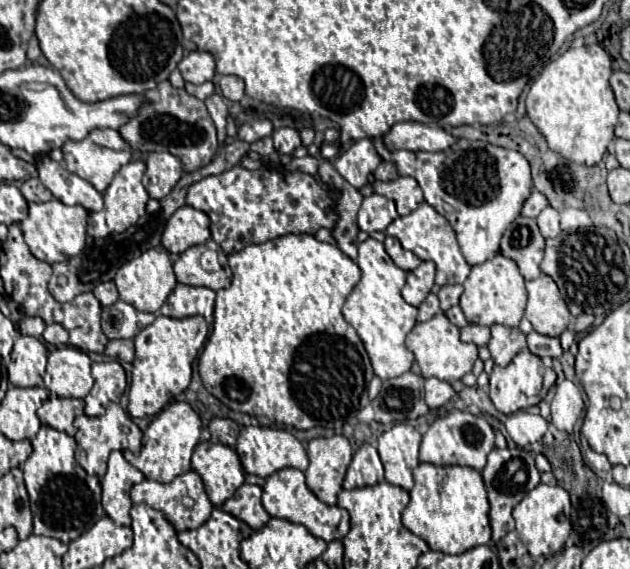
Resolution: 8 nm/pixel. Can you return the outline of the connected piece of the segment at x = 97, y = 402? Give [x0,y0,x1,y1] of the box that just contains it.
[84,360,127,417]

